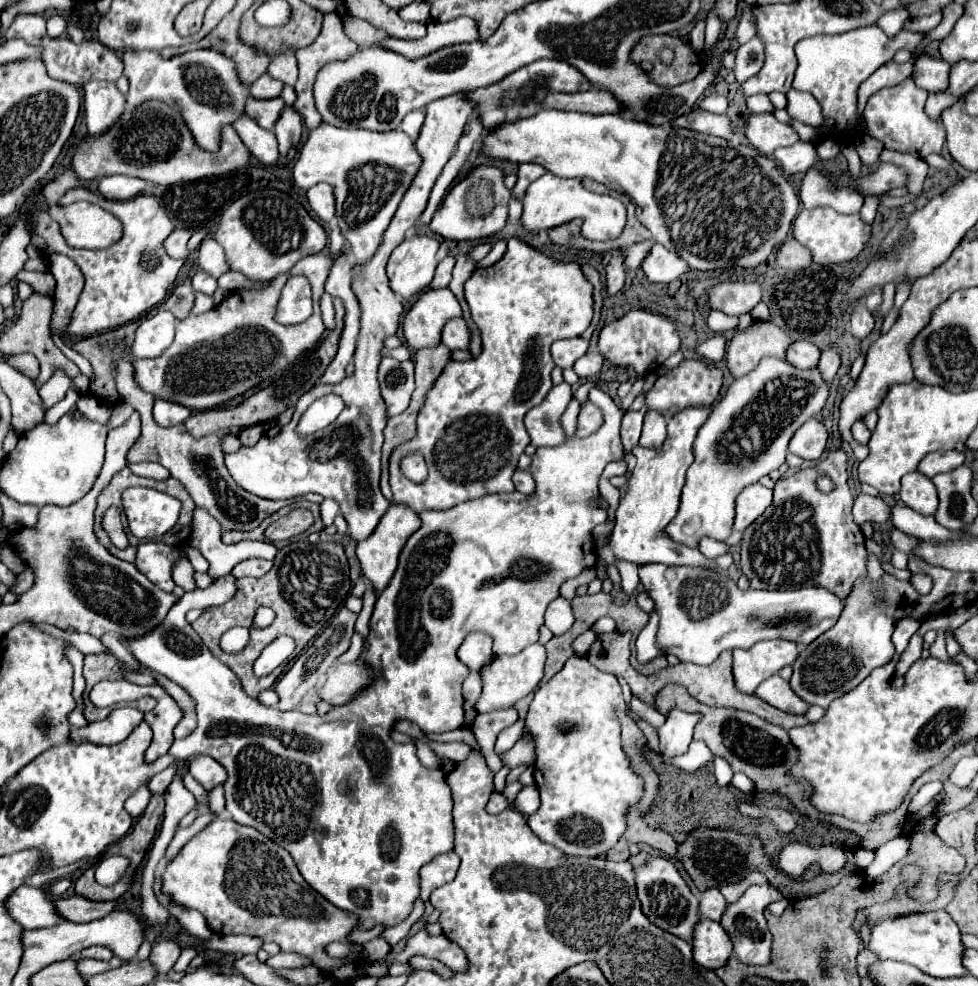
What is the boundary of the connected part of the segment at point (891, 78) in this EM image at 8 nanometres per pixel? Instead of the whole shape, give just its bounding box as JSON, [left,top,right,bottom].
[858,61,912,116]

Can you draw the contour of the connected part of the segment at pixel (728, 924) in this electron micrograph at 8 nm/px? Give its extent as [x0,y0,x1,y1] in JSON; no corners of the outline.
[720,883,784,965]

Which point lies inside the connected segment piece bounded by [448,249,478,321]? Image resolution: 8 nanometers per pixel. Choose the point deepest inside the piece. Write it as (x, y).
(465, 265)

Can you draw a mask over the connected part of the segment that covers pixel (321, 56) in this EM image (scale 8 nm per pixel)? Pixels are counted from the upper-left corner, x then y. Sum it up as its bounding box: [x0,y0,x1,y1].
[294,13,358,129]

